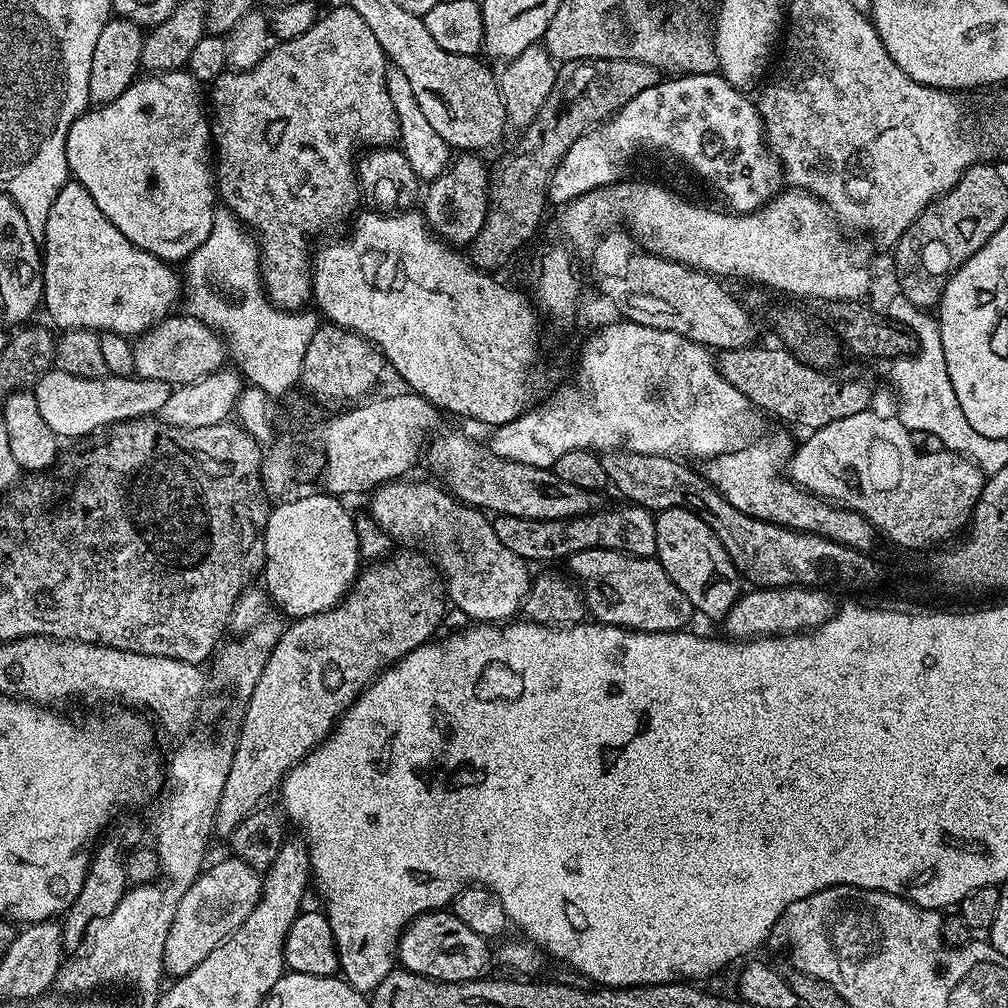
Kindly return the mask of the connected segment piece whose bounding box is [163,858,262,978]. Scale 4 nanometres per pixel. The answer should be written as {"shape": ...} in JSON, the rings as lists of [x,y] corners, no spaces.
{"shape":[[[231,859],[220,860],[213,868],[205,867],[190,890],[182,894],[164,946],[163,971],[167,975],[169,972],[169,977],[179,978],[194,970],[194,966],[209,956],[231,932],[238,930],[238,926],[246,922],[250,910],[254,910],[260,897],[261,873],[245,860]]]}

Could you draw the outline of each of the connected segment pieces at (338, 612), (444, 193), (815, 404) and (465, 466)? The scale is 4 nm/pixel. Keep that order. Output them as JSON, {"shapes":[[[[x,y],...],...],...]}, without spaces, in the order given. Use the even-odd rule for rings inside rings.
{"shapes":[[[[394,555],[369,563],[357,575],[347,594],[330,610],[293,619],[289,628],[277,635],[276,644],[258,678],[258,686],[254,686],[248,703],[242,708],[234,762],[230,774],[226,774],[226,786],[216,811],[215,831],[221,832],[224,838],[231,837],[245,816],[261,807],[260,800],[279,789],[284,775],[324,741],[345,710],[385,668],[437,635],[436,627],[444,616],[444,604],[446,608],[446,588],[437,569],[420,556]]],[[[460,154],[449,163],[448,168],[437,180],[427,185],[428,193],[423,193],[422,211],[428,227],[453,246],[471,245],[482,230],[488,217],[488,174],[489,165],[484,165],[476,154]]],[[[730,348],[715,357],[716,369],[761,413],[769,412],[780,420],[797,420],[807,430],[830,426],[838,418],[869,411],[872,388],[864,380],[831,376],[831,371],[811,368],[799,356],[780,348]]],[[[443,432],[431,437],[426,456],[428,452],[429,466],[444,479],[443,487],[461,504],[481,509],[488,514],[513,516],[523,520],[569,520],[572,516],[586,516],[601,507],[600,500],[596,497],[599,495],[593,489],[574,486],[574,482],[562,482],[562,478],[558,478],[552,468],[526,466],[522,462],[507,460],[495,456],[489,447],[484,445],[483,448],[482,445],[475,444],[470,437],[463,436],[460,432]]]]}

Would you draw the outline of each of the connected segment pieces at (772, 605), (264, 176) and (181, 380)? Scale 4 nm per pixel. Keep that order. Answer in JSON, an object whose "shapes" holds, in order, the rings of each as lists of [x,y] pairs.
{"shapes":[[[[761,588],[748,590],[734,602],[722,621],[723,635],[734,640],[755,640],[757,636],[804,634],[825,624],[834,614],[832,600],[823,588]]],[[[341,6],[341,8],[334,9],[333,12],[326,13],[325,16],[323,13],[316,23],[310,26],[310,30],[306,30],[306,34],[296,36],[293,40],[281,40],[273,43],[265,56],[254,67],[243,70],[226,70],[218,79],[211,81],[210,140],[214,145],[216,191],[223,207],[230,209],[240,219],[241,224],[254,234],[258,245],[260,279],[269,300],[277,308],[300,310],[307,305],[304,303],[309,303],[312,300],[312,261],[314,259],[312,239],[319,232],[324,232],[327,228],[342,223],[344,219],[347,221],[357,211],[356,203],[360,204],[362,200],[356,174],[358,153],[365,146],[369,149],[383,148],[395,145],[399,141],[400,123],[394,114],[394,102],[390,102],[390,90],[386,90],[386,74],[389,67],[388,55],[382,50],[382,46],[378,46],[378,38],[374,38],[370,26],[366,26],[366,22],[362,22],[358,10]]],[[[169,314],[158,324],[152,325],[143,336],[132,344],[135,373],[142,379],[162,379],[173,386],[193,384],[208,376],[211,372],[219,372],[226,364],[226,345],[221,337],[210,326],[201,320],[195,320],[187,314]]]]}

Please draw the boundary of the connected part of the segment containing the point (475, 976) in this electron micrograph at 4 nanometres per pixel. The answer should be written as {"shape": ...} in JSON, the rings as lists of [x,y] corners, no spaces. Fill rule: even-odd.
{"shape":[[[451,911],[423,912],[408,923],[400,935],[398,945],[399,963],[419,976],[429,976],[441,984],[458,984],[465,980],[478,980],[488,968],[488,944],[485,937],[474,934],[470,926],[458,922]]]}

